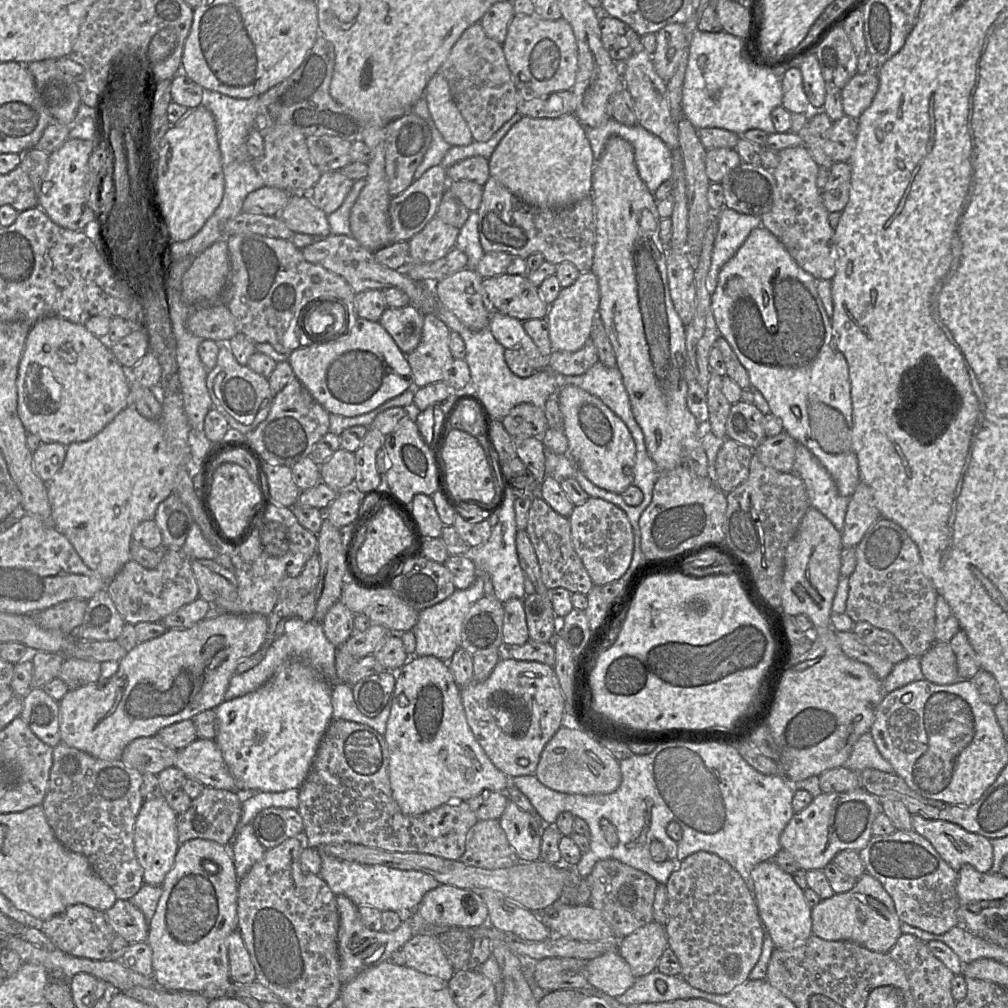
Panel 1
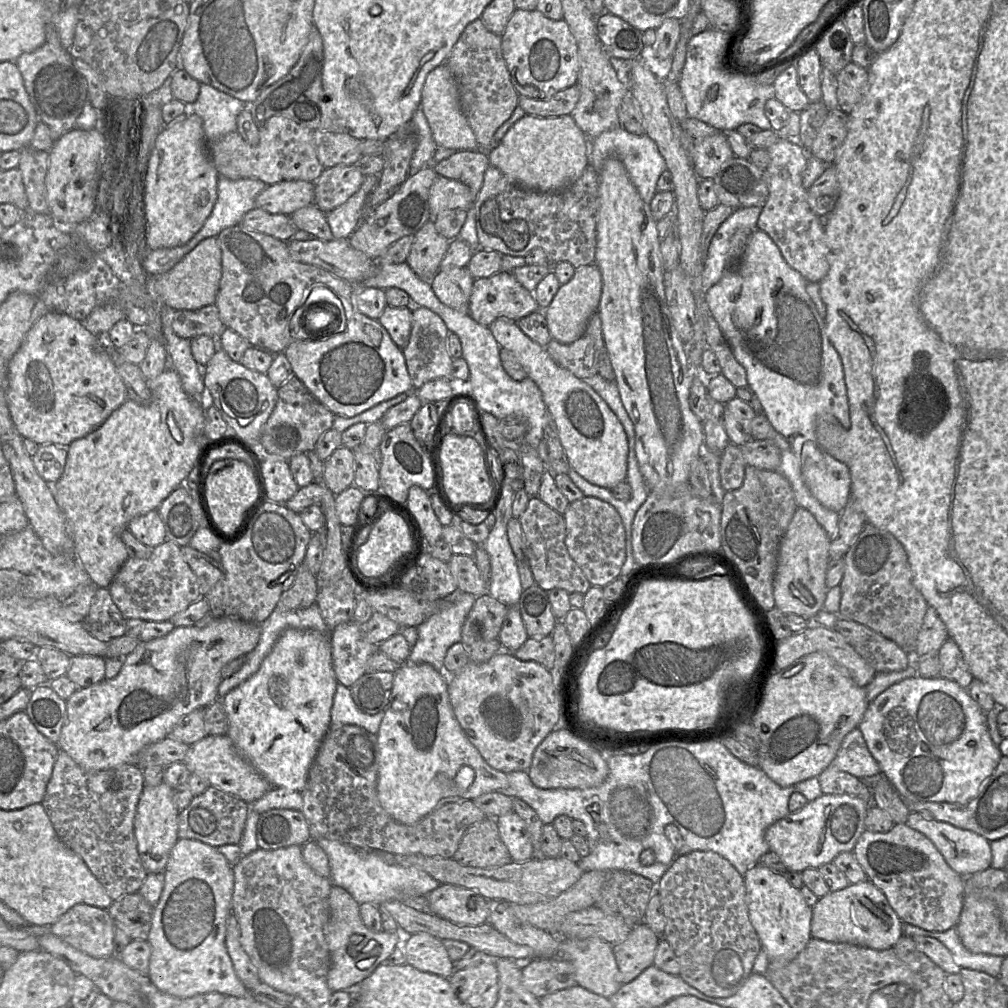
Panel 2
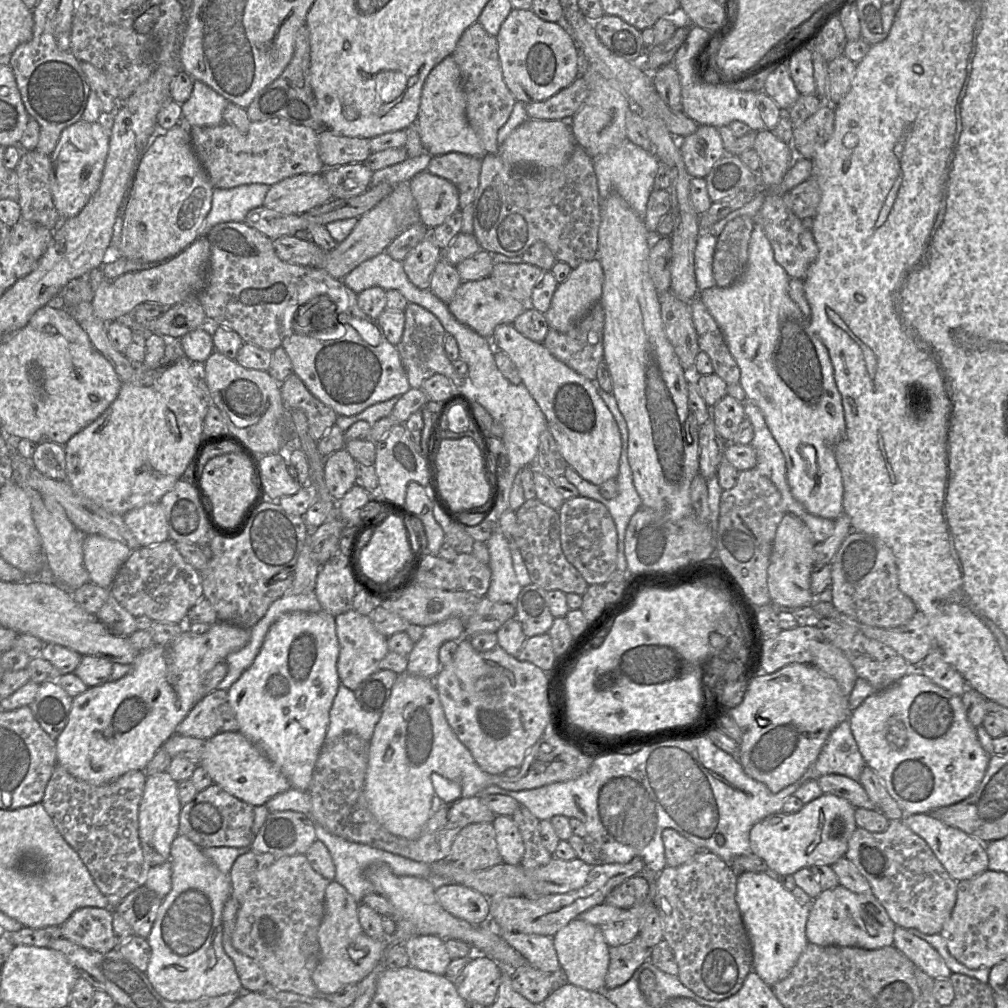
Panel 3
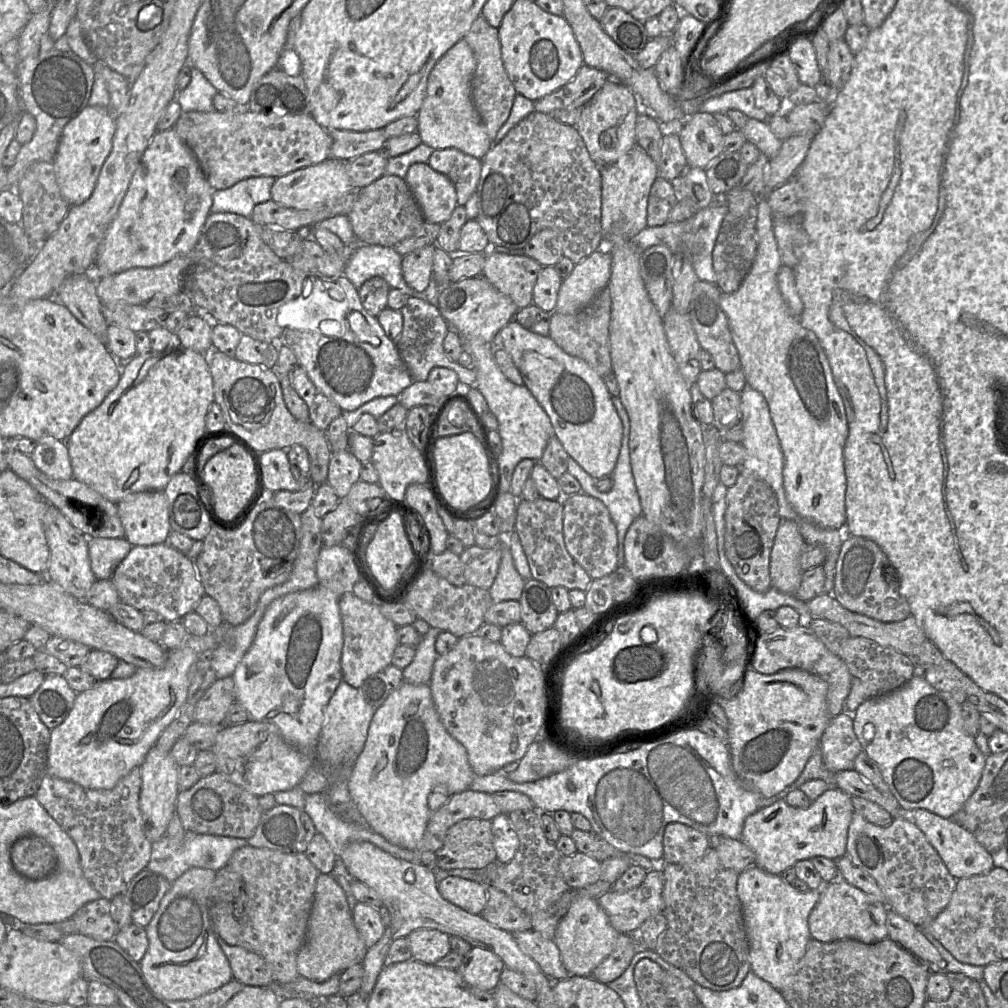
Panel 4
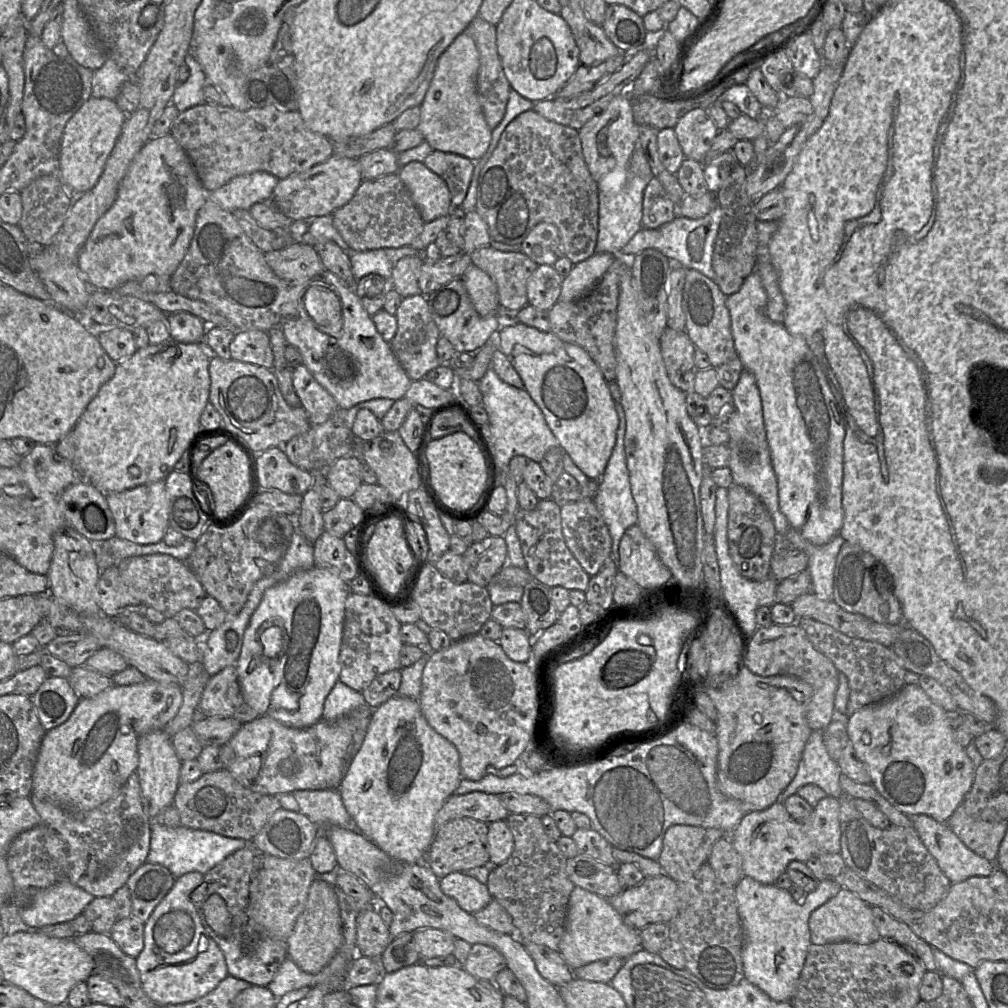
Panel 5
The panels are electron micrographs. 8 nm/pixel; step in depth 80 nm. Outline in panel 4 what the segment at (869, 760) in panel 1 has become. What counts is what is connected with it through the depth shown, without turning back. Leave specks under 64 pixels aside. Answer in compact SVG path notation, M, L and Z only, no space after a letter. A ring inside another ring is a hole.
M843 711L831 719L820 739L820 750L825 767L833 774L854 769L862 746L853 730L851 714Z

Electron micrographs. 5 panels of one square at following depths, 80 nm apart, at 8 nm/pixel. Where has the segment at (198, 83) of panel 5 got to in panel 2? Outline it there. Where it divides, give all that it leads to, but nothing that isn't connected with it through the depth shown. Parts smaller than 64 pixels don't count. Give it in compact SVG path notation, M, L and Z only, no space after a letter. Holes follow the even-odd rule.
M200 83L197 100L185 105L190 113L203 120L207 141L215 141L237 131L237 116L247 108L246 103L203 83Z

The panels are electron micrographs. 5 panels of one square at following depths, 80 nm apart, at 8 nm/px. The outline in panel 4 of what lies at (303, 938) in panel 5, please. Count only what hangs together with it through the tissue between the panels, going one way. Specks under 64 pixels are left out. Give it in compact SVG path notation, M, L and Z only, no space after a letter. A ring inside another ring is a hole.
M319 873L306 940L297 954L297 969L300 976L324 982L355 964L363 963L367 951L368 948L355 926L352 908L343 888L331 874Z

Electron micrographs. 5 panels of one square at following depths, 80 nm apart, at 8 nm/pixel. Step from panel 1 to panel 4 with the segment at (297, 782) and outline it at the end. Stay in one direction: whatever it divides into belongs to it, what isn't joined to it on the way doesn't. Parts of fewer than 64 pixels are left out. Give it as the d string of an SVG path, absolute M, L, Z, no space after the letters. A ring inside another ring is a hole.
M318 583L313 588L290 593L271 602L257 627L252 645L250 646L249 650L246 652L240 663L237 665L233 674L236 700L246 708L250 717L249 720L268 722L275 725L279 729L283 738L289 744L311 755L315 754L315 750L319 742L322 725L325 718L325 710L327 708L329 700L335 693L340 682L343 680L341 669L343 629L339 600L340 597L336 593Z

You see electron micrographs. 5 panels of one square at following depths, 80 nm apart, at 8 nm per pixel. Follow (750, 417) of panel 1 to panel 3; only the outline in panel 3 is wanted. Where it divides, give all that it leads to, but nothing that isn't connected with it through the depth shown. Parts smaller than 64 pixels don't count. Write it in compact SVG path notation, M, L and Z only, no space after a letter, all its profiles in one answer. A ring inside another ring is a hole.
M727 394L714 406L711 406L716 431L726 443L733 442L734 434L747 417L744 402Z

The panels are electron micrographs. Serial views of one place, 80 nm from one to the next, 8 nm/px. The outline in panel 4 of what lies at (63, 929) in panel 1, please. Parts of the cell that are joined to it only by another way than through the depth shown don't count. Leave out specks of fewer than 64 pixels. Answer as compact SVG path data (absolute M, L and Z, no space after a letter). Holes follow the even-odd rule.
M101 897L86 903L72 917L77 932L99 941L113 940L117 933L111 916L111 901Z

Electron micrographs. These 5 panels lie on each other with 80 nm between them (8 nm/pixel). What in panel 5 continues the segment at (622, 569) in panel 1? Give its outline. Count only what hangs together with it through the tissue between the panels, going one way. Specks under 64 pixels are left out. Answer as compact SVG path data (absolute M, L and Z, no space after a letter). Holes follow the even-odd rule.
M593 499L563 503L561 505L561 524L569 550L590 576L596 575L606 559L611 556L612 539L609 529Z

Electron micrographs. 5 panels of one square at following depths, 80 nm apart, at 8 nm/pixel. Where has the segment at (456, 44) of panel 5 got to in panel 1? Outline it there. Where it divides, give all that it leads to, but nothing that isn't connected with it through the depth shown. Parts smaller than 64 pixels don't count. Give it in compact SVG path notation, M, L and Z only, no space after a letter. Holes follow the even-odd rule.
M436 73L427 83L423 98L444 140L451 146L466 146L474 139L451 94L447 80Z

